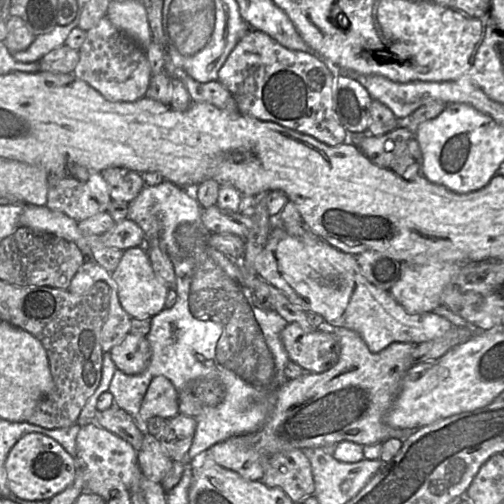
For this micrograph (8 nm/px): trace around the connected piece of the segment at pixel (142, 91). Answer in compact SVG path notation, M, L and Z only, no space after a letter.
M107 15L87 31L79 48L79 55L79 62L72 73L107 100L133 102L145 97L152 77L146 51L135 40L117 29Z

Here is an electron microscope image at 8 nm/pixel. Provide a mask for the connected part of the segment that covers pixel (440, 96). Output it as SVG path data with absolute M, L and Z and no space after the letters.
M335 70L335 72L357 80L365 87L372 99L379 100L388 106L398 119L410 116L416 109L432 101L442 101L447 105L453 103L471 105L473 101L478 101L478 98L474 96L478 95L478 93L483 97L489 97L480 87L468 78L443 82L413 81L408 83L398 83L379 75L363 75L353 71L339 70Z

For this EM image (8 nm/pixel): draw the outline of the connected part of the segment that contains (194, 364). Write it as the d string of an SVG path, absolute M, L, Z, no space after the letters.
M169 180L155 186L145 185L137 197L129 202L127 218L136 222L145 234L150 229L152 216L157 217L162 223L163 246L176 274L174 288L177 291L177 301L171 308L163 309L151 318L151 329L147 339L152 355L143 372L136 375L125 374L117 369L110 353L103 353L100 384L83 407L76 423L80 426L94 423L98 411L98 398L107 391L113 394L114 406L123 409L135 419L151 381L157 376L168 378L178 393L197 378L217 379L225 388L224 398L216 406L205 407L195 418L197 426L188 453L190 459L232 436L258 432L274 405L276 392L288 381L285 366L290 361L280 337L282 330L288 325L287 321L274 309L257 306L253 290L244 283L241 268L209 244L211 232L202 222L202 209L191 190L184 190Z

